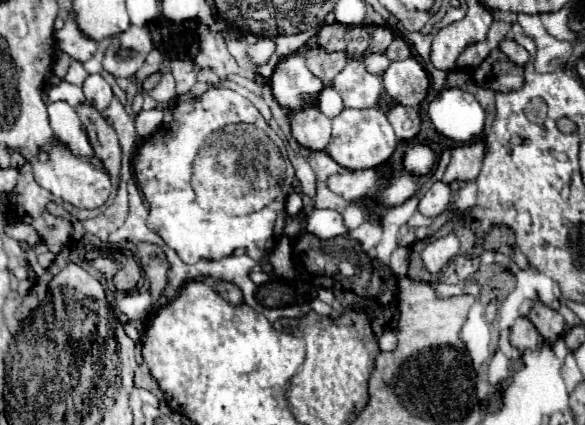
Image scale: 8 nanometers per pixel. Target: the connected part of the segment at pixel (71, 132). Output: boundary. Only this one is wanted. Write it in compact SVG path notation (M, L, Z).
M52 102L48 104L48 116L50 116L50 126L56 134L56 138L64 144L68 144L68 148L74 152L74 154L80 154L80 156L86 156L92 160L92 164L96 166L102 166L94 152L92 152L92 146L88 142L88 136L78 120L78 114L76 110L66 104L66 102Z

